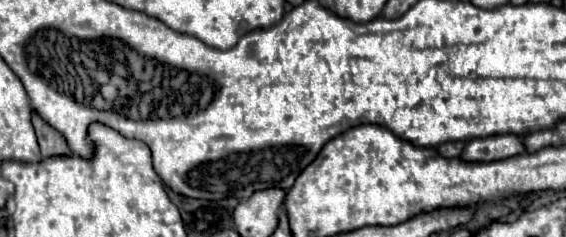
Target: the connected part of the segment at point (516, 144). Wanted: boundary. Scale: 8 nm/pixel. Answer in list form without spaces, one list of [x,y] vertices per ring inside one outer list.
[[[515,134],[473,138],[465,144],[461,160],[465,162],[495,162],[511,156],[519,156],[525,152],[525,146]]]

